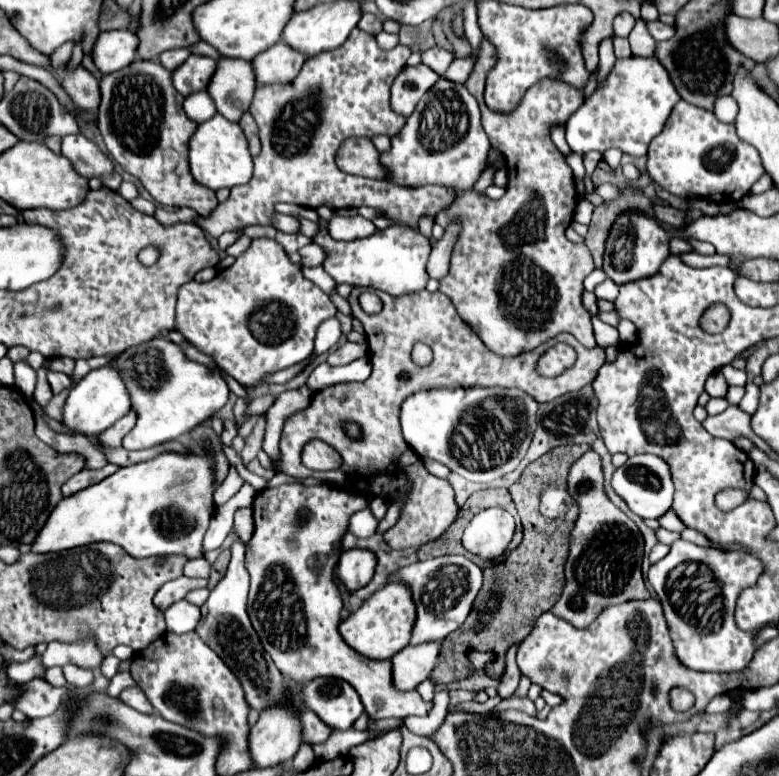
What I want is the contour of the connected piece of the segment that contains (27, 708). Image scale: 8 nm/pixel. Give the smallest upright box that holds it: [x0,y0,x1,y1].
[15,678,65,720]

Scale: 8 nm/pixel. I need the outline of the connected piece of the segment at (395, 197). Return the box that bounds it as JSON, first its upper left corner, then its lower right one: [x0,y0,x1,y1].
[193,28,457,238]

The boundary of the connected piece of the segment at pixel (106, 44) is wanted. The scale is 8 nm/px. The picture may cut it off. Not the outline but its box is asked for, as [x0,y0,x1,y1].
[93,30,139,74]

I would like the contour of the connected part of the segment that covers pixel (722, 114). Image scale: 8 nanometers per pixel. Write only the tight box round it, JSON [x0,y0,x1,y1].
[713,96,738,122]

